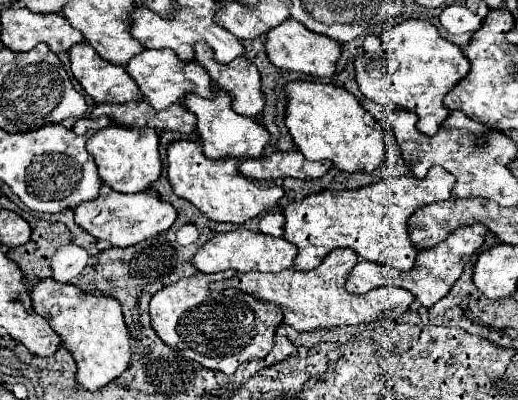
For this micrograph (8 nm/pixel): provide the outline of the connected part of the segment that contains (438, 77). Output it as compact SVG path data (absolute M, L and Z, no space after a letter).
M406 20L406 22L390 28L382 36L380 50L374 52L374 54L364 52L362 56L358 56L354 60L354 66L356 66L356 82L360 86L360 92L366 98L370 98L372 102L378 102L378 104L392 102L398 108L404 108L404 110L410 110L410 112L418 114L418 118L420 118L418 120L418 130L428 134L428 136L434 136L438 132L440 124L450 114L450 110L444 106L446 92L470 72L470 60L464 56L464 52L454 42L444 40L436 32L436 28L426 20Z

